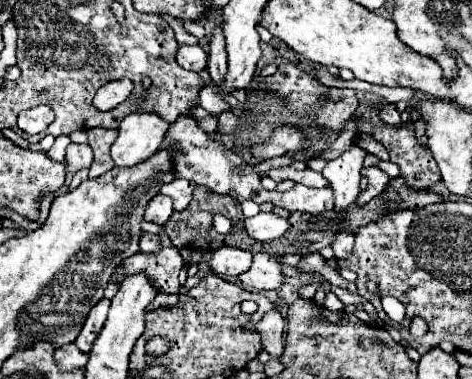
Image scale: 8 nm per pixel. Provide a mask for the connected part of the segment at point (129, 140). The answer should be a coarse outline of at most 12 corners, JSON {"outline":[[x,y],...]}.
{"outline":[[152,112],[128,114],[110,154],[116,166],[154,156],[170,124]]}

